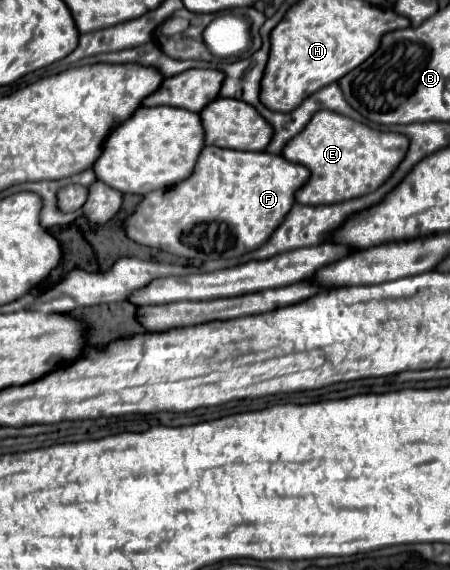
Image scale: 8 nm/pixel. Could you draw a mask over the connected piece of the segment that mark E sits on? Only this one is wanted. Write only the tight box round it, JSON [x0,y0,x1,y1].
[282,110,410,206]

